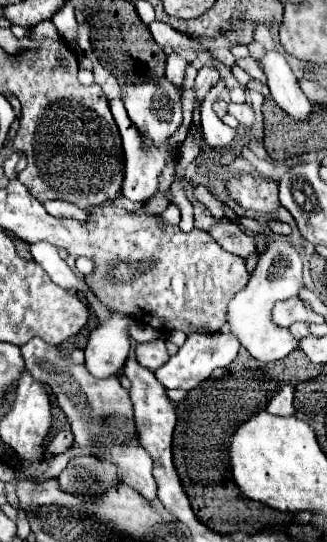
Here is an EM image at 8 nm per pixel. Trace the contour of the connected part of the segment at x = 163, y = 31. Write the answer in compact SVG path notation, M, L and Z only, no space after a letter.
M153 21L149 23L149 31L155 39L155 43L159 47L173 47L173 49L191 49L191 51L209 51L207 47L203 47L201 43L197 43L195 39L175 31L173 27L169 27L167 23L161 23L161 21Z

